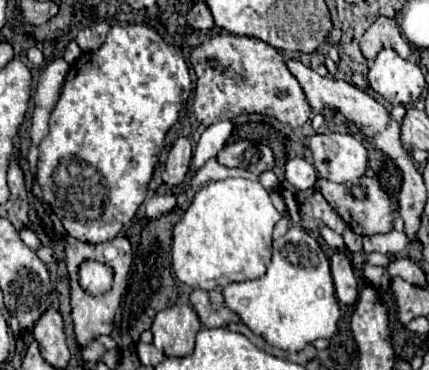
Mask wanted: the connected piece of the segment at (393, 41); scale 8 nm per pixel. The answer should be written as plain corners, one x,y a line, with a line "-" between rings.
377,18
367,28
365,36
361,38
361,52
367,60
373,60
375,54
387,46
397,50
397,54
401,54
401,58
409,58
409,54
411,54
411,46
403,38
396,20
394,18

